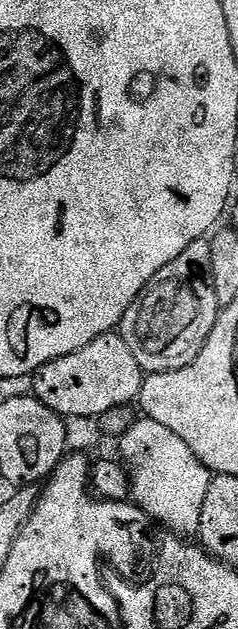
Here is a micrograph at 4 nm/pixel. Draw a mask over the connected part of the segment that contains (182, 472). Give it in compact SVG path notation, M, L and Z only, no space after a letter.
M144 417L136 419L133 426L118 438L120 445L119 460L128 470L132 482L131 500L143 513L147 513L153 522L165 525L168 531L181 539L192 539L199 534L202 523L202 503L206 503L206 491L210 491L213 472L207 469L170 431L170 427L162 427L162 423L154 423L154 419Z

